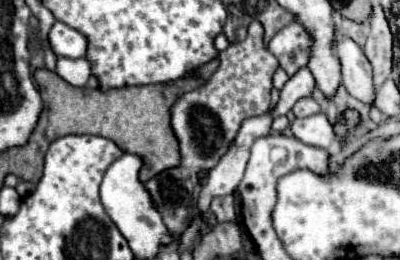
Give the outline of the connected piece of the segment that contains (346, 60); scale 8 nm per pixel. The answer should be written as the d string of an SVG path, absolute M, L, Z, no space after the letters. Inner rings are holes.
M341 38L339 40L337 54L339 54L339 60L341 60L343 86L347 88L347 92L353 98L371 106L373 100L375 100L371 62L367 60L363 50L351 38Z

